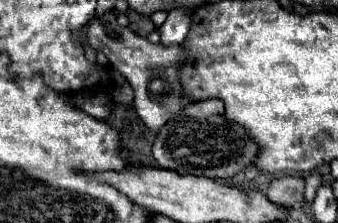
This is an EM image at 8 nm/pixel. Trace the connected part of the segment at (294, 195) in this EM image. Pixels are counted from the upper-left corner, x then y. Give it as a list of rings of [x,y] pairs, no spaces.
[[[285,175],[279,179],[273,179],[267,191],[269,201],[281,205],[281,207],[297,207],[303,203],[303,189],[305,189],[305,179],[299,175]]]

